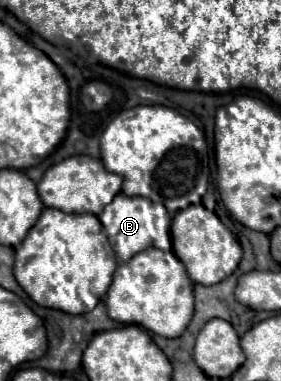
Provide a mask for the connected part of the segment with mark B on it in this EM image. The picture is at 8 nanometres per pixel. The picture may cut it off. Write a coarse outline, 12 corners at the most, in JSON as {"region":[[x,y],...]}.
{"region":[[117,194],[99,215],[115,256],[171,250],[171,214]]}

